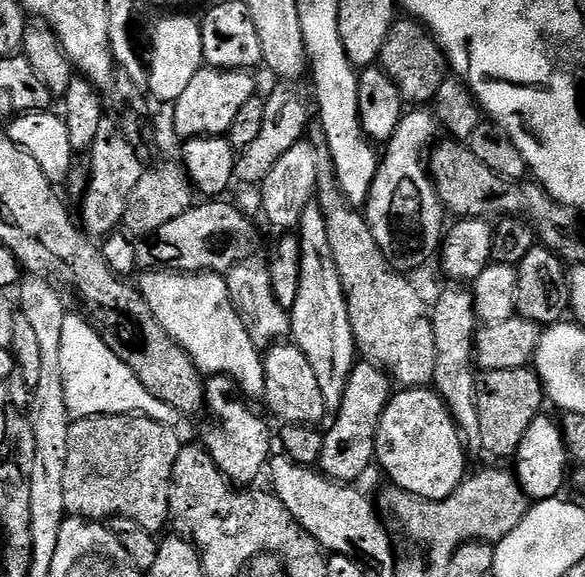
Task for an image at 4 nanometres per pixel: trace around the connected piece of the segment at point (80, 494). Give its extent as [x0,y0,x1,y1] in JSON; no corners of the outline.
[64,416,182,534]

